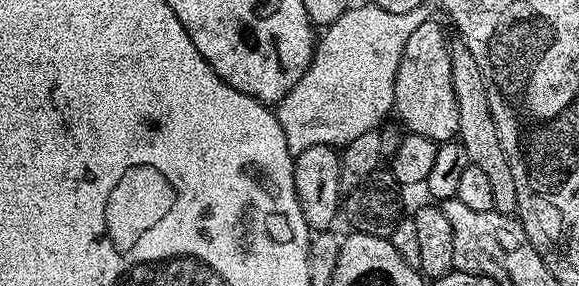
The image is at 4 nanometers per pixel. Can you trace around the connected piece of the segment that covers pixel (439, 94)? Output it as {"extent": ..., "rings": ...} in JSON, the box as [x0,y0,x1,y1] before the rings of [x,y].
{"extent":[394,19,457,142],"rings":[[[434,19],[422,22],[406,43],[397,68],[394,111],[403,119],[408,133],[416,132],[436,142],[456,139],[457,98],[453,94],[451,49],[443,28]]]}

